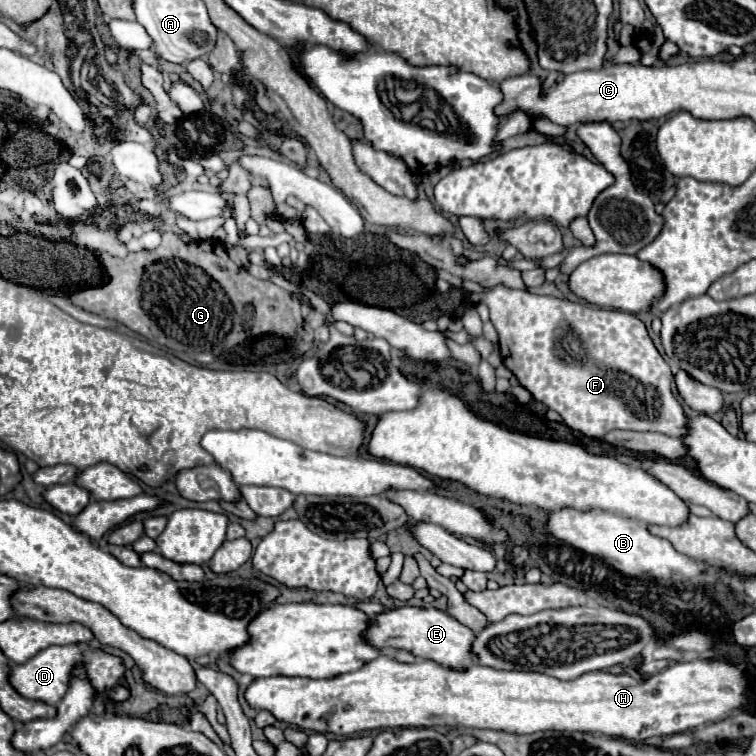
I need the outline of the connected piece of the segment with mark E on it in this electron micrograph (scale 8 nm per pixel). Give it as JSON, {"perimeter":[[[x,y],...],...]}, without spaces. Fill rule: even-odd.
{"perimeter":[[[403,606],[395,610],[383,610],[371,618],[371,622],[367,624],[367,630],[363,632],[363,638],[381,652],[387,652],[391,648],[407,650],[417,658],[435,660],[451,668],[467,668],[477,660],[475,654],[471,652],[471,642],[475,634],[467,626],[451,618],[447,612],[441,612],[433,606],[431,608]]]}

